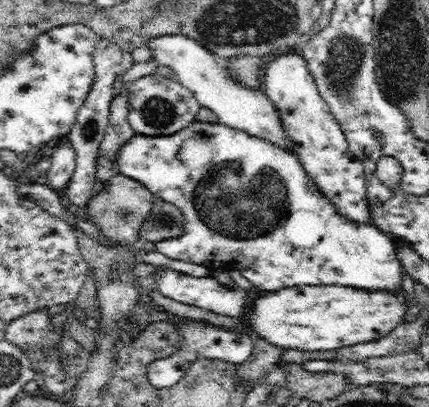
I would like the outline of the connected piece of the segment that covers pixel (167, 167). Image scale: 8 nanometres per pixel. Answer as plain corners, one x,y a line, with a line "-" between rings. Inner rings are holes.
195,120
187,128
183,128
183,130
179,130
179,132
175,132
175,134
169,136
147,136
136,133
129,142
121,146
121,150
117,153
114,160
114,168
119,173
141,182
141,184
145,185
145,188
153,193
153,196
159,196
159,198
174,204
179,210
182,210
186,223
179,239
159,241
152,244
157,251
171,259
202,264
212,271
239,270
253,286
257,286
261,290
275,291
291,286
303,287
304,285
314,287
341,285
343,287
355,287
368,291
393,292
396,288
401,287
401,276
403,276
404,272
403,265
401,265
401,261
395,255
396,245
389,238
389,235
379,230
372,222
361,224
341,215
337,211
337,207
321,193
321,189
313,181
313,177
305,172
301,161
295,155
279,148
276,144
268,140
251,136
247,131
237,130
219,122
207,123

